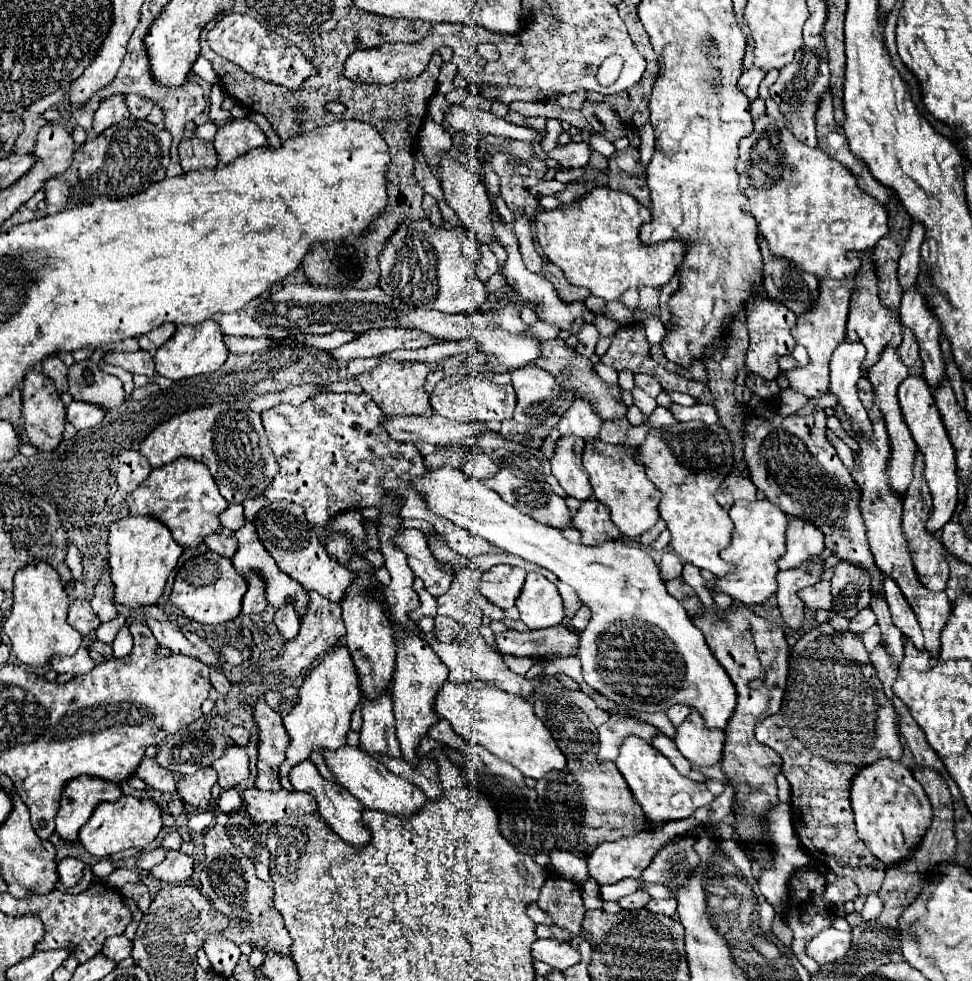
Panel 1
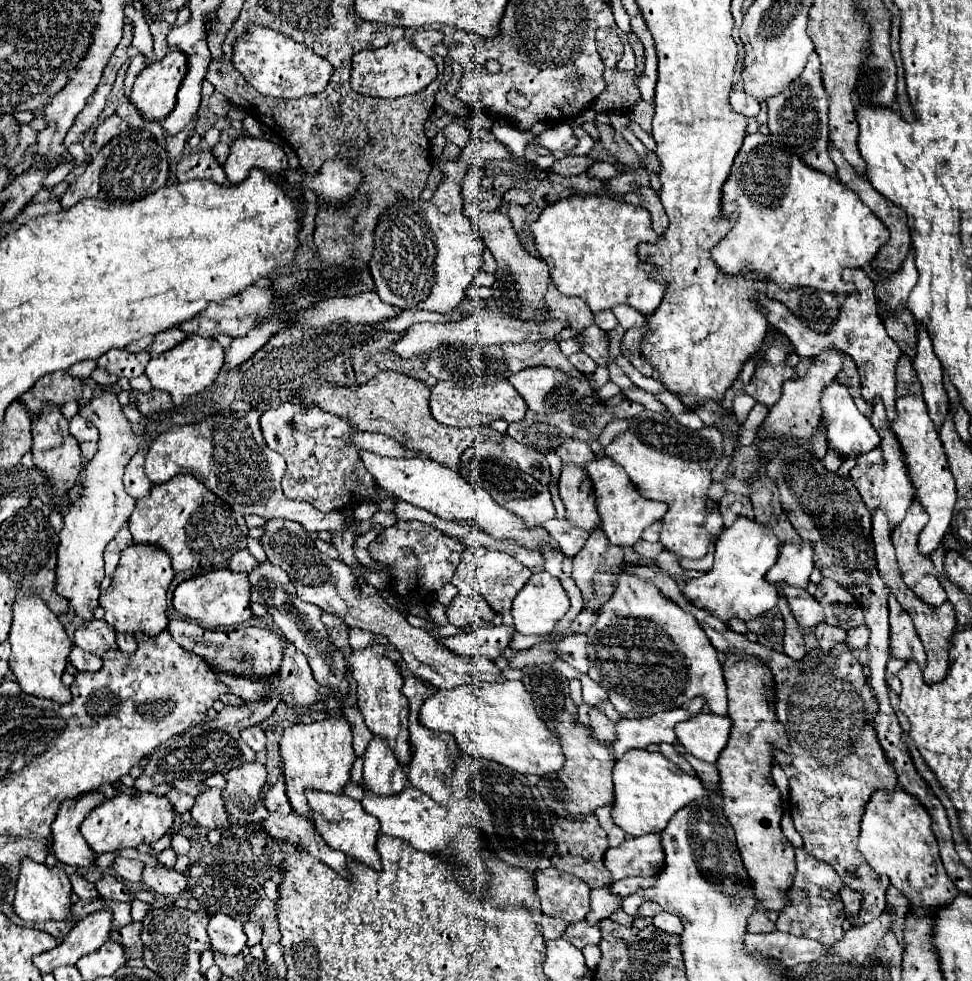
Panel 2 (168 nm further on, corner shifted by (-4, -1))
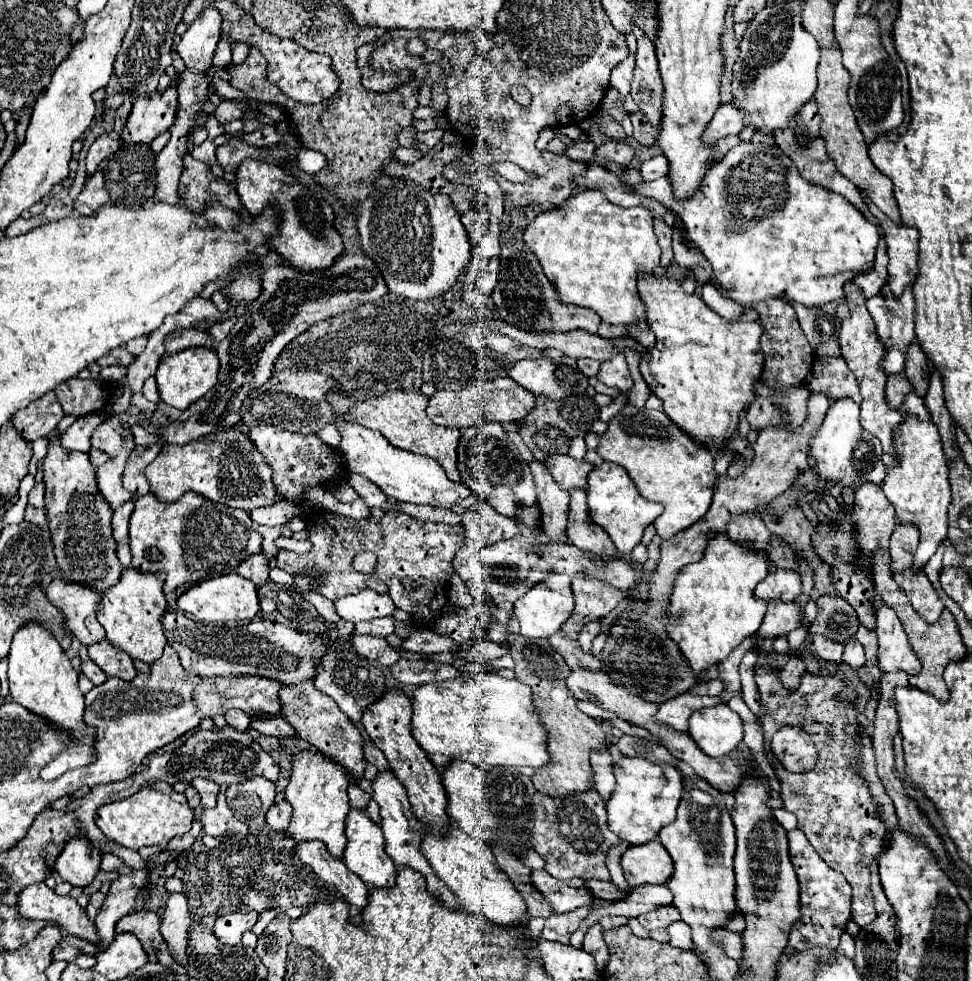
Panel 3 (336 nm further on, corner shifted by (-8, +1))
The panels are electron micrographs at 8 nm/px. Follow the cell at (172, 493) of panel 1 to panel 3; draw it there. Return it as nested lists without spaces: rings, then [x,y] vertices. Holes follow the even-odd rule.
[[[186,493],[184,499],[178,499],[176,503],[162,503],[154,495],[140,497],[130,517],[128,537],[132,551],[130,567],[140,573],[164,573],[164,593],[174,593],[178,587],[198,585],[218,575],[234,573],[244,559],[262,551],[262,535],[254,529],[254,523],[246,511],[212,503],[194,493]]]

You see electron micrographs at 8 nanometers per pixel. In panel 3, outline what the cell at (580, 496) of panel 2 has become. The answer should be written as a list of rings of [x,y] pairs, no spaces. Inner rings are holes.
[[[574,489],[570,491],[570,513],[568,513],[568,539],[584,553],[592,553],[596,563],[604,563],[604,559],[612,559],[616,555],[616,547],[612,547],[612,539],[604,533],[592,519],[588,519],[586,507],[586,491]]]

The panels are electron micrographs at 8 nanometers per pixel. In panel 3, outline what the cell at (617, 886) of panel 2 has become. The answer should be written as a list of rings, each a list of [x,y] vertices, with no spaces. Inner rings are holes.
[[[588,879],[588,891],[592,891],[592,897],[596,899],[606,899],[606,901],[616,901],[616,899],[622,899],[622,893],[608,881],[594,881],[594,879]]]

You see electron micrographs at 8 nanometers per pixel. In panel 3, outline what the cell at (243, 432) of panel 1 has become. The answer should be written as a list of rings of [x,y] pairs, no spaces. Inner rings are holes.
[[[236,427],[186,445],[164,445],[162,453],[146,467],[144,473],[150,483],[150,493],[162,503],[174,503],[188,491],[194,491],[214,503],[224,503],[244,511],[280,501],[274,491],[272,469],[256,451],[248,435],[240,433]]]

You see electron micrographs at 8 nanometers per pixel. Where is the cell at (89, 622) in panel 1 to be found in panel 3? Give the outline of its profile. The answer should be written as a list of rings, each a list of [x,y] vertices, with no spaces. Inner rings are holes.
[[[106,639],[88,647],[88,655],[108,677],[118,677],[124,681],[132,681],[136,677],[134,661]]]

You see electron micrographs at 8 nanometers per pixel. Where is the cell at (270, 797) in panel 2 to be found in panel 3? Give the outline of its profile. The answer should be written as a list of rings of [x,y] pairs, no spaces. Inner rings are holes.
[[[280,801],[280,803],[276,803],[270,811],[268,811],[268,815],[266,815],[266,823],[268,823],[268,827],[272,829],[272,831],[286,831],[286,827],[288,827],[288,823],[290,823],[290,817],[292,817],[292,807],[290,807],[290,803],[288,801]]]

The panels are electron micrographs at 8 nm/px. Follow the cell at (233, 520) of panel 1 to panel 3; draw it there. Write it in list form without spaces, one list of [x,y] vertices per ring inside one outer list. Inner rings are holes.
[[[278,501],[270,507],[258,507],[254,511],[250,511],[250,517],[254,523],[258,525],[284,525],[290,519],[300,515],[300,507],[296,503],[288,503],[288,501]]]

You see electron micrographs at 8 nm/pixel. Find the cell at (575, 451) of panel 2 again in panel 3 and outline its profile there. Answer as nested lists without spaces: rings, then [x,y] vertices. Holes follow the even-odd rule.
[[[554,455],[548,457],[544,461],[544,465],[548,467],[548,471],[552,471],[552,477],[556,479],[556,483],[560,483],[560,487],[564,487],[564,491],[572,491],[572,489],[586,489],[586,477],[588,473],[594,469],[594,465],[590,465],[588,461],[576,461],[568,455]]]

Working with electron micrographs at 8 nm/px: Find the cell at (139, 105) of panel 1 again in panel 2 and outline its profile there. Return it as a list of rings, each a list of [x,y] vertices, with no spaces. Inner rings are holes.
[[[122,103],[122,105],[116,109],[116,113],[118,113],[122,119],[126,119],[132,129],[140,129],[140,127],[144,125],[144,117],[140,117],[140,111],[138,111],[136,105],[132,105],[132,103]]]

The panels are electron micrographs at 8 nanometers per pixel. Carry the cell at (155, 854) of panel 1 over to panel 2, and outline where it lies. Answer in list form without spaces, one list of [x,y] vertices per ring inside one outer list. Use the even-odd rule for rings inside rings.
[[[116,859],[114,861],[114,873],[118,873],[122,879],[128,879],[128,881],[142,881],[142,871],[144,871],[144,863],[136,861],[136,859]]]

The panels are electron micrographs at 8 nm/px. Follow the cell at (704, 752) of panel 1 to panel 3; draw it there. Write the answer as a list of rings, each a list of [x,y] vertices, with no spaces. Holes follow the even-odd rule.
[[[722,703],[692,713],[688,733],[706,755],[722,757],[738,747],[744,737],[744,727],[740,715]]]

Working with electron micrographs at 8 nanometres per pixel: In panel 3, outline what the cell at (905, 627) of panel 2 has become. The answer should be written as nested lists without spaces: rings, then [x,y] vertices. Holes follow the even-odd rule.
[[[882,605],[876,611],[876,635],[878,635],[878,669],[884,673],[906,671],[908,675],[920,673],[920,661],[912,651],[908,637],[902,629],[896,613]]]

